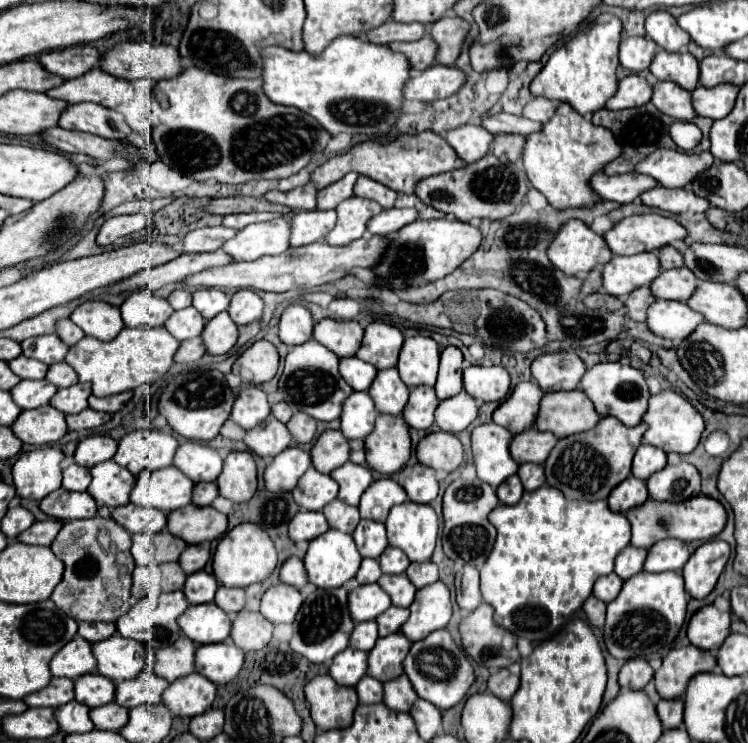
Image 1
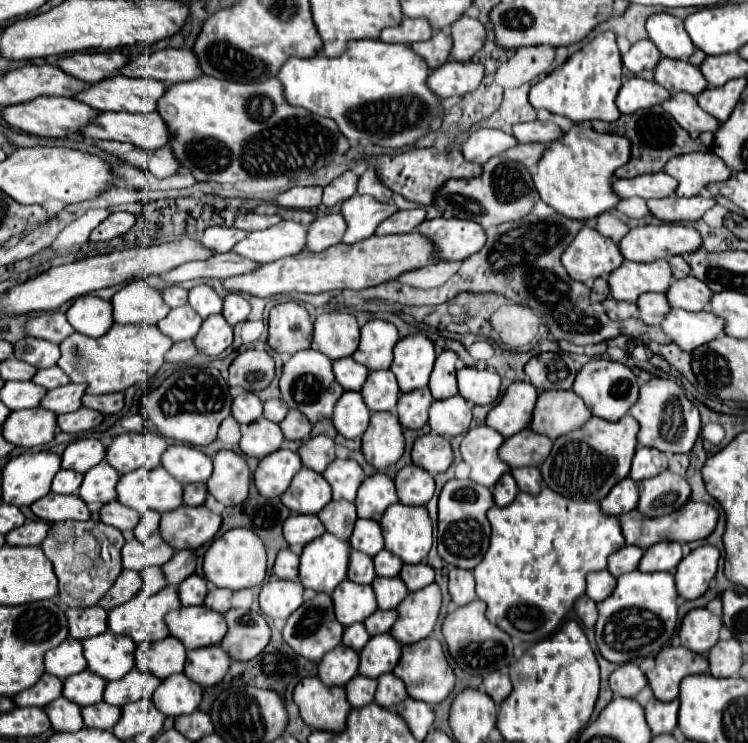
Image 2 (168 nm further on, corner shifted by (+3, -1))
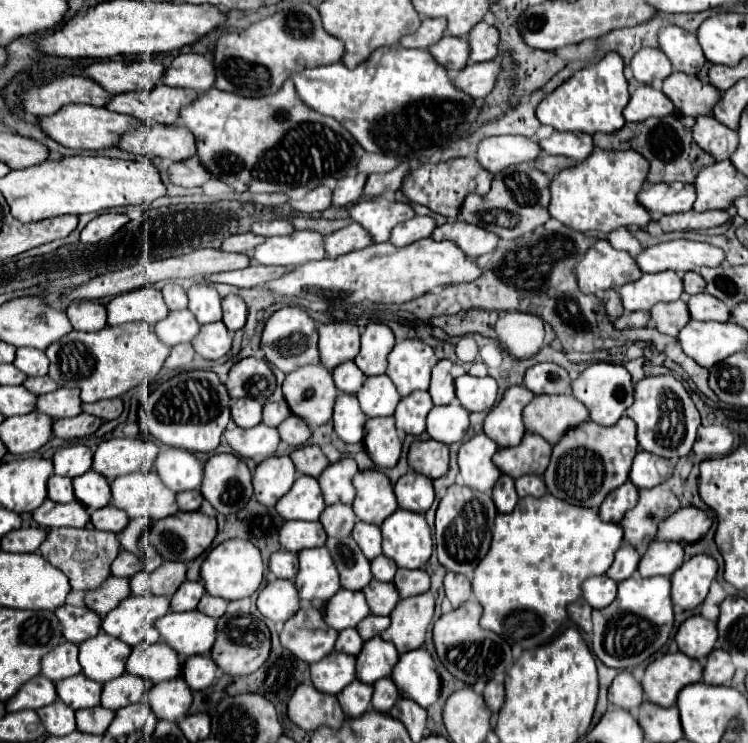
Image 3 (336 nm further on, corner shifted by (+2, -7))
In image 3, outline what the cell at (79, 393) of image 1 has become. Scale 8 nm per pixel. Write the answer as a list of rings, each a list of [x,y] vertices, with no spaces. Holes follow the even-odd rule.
[[[60,387],[58,391],[40,395],[36,401],[36,411],[50,415],[52,419],[60,419],[60,417],[74,417],[74,415],[82,413],[80,405],[82,405],[82,401],[80,401],[78,389]]]

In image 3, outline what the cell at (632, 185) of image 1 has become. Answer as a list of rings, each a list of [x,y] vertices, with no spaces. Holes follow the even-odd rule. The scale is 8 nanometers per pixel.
[[[658,183],[644,187],[638,199],[648,211],[668,215],[668,213],[690,211],[696,199],[696,191],[692,183]]]

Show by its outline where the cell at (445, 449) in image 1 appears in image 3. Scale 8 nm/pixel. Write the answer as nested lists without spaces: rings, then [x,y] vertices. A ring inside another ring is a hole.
[[[414,441],[408,451],[408,465],[430,479],[438,479],[448,471],[448,447],[440,441]]]

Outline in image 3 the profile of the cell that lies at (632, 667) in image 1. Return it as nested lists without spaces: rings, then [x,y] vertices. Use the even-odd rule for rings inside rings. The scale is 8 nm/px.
[[[622,671],[620,675],[616,675],[608,691],[608,701],[612,705],[632,711],[642,703],[642,699],[644,699],[642,685],[632,677],[630,671]]]

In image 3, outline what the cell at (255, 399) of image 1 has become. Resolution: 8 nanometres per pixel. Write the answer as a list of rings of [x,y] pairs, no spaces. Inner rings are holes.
[[[250,397],[238,399],[232,403],[232,419],[242,429],[254,427],[262,419],[262,405]]]

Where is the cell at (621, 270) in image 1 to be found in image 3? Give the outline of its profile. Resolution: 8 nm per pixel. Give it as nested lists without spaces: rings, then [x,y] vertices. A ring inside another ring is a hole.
[[[662,271],[656,275],[642,275],[638,281],[618,289],[626,313],[650,311],[654,303],[676,301],[684,293],[682,277],[674,271]]]

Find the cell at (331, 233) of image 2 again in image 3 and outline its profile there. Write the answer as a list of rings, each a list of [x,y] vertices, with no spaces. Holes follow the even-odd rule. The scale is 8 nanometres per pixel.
[[[352,223],[340,231],[334,231],[334,233],[326,235],[324,241],[326,241],[326,253],[330,259],[336,259],[338,255],[358,251],[358,249],[372,245],[370,233],[364,231],[364,227],[360,223]]]

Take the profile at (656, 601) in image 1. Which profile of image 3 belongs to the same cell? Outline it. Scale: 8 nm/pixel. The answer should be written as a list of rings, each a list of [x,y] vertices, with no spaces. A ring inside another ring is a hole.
[[[630,577],[618,583],[618,595],[614,603],[592,615],[594,633],[592,649],[596,657],[614,669],[632,669],[650,655],[654,655],[668,639],[674,627],[674,613],[670,601],[670,579],[668,577]]]

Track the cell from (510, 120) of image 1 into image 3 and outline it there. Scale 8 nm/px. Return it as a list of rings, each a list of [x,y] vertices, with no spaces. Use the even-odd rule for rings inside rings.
[[[554,131],[548,139],[540,141],[540,147],[550,155],[564,155],[574,161],[586,159],[594,151],[592,137],[586,133],[560,133]]]

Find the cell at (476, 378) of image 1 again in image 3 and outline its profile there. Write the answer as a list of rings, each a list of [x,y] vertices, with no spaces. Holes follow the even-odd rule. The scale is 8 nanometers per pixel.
[[[466,373],[454,381],[454,387],[456,397],[466,411],[490,411],[492,405],[496,403],[498,385],[496,379],[492,377],[480,379]]]

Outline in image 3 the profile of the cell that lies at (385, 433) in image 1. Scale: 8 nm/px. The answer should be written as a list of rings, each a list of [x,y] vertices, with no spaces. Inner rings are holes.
[[[374,417],[366,421],[364,445],[378,469],[388,469],[398,463],[402,443],[394,427],[394,417]]]

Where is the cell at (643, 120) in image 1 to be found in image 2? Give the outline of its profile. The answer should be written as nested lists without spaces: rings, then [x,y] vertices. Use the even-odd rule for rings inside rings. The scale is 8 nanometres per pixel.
[[[661,105],[641,109],[631,115],[621,115],[613,123],[601,123],[599,129],[607,129],[613,135],[631,137],[631,159],[621,169],[615,171],[615,177],[637,177],[643,173],[657,173],[671,157],[693,151],[711,151],[713,145],[713,133],[701,133],[697,139],[691,139],[689,133],[661,109]]]

